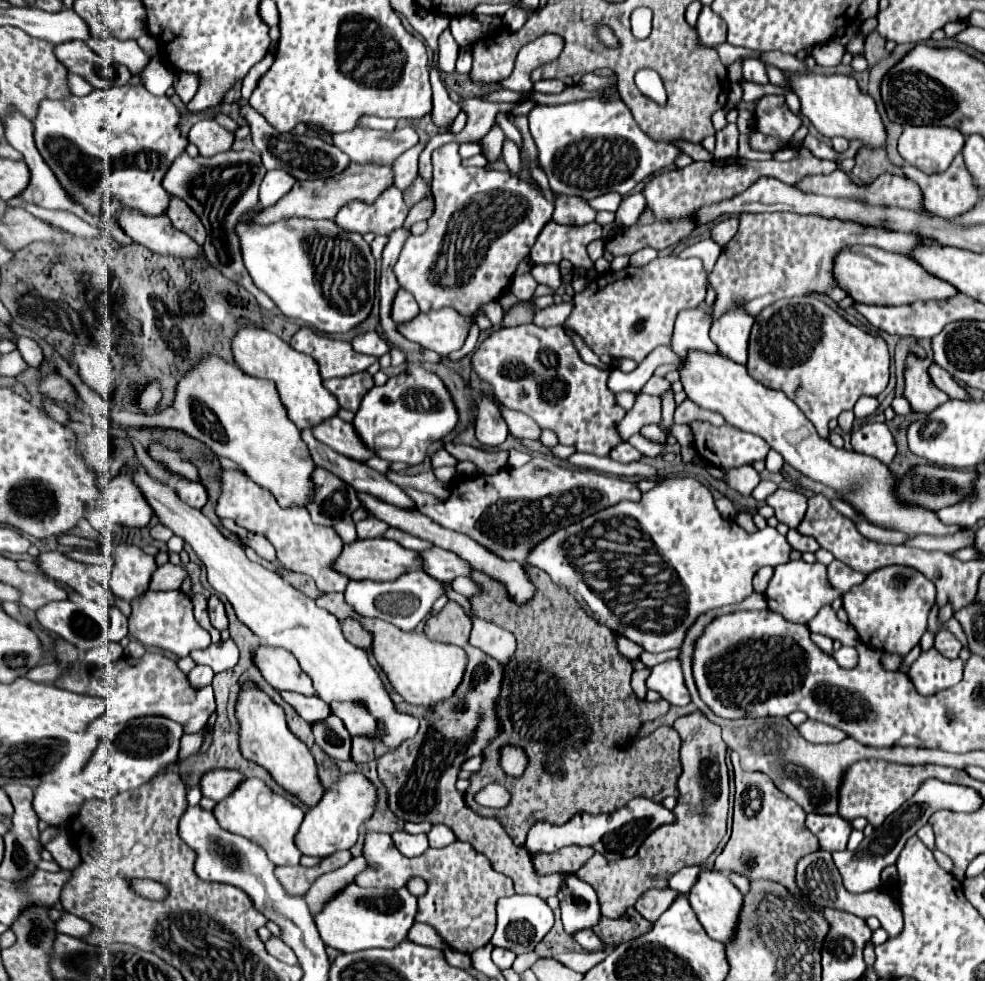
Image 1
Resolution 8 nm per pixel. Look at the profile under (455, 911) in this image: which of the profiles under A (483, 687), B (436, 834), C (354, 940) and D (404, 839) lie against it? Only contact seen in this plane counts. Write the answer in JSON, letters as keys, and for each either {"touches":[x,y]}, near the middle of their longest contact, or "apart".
{"A":{"touches":[490,862]},"B":{"touches":[443,847]},"C":{"touches":[377,887]},"D":{"touches":[406,855]}}

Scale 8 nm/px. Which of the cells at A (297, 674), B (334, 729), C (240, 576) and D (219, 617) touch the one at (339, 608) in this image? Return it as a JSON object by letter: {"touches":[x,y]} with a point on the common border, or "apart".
{"A":"apart","B":"apart","C":{"touches":[326,609]},"D":"apart"}

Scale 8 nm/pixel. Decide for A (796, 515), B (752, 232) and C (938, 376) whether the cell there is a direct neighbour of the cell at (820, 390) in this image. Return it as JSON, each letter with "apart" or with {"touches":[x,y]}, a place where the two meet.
{"A":"apart","B":{"touches":[782,298]},"C":"apart"}

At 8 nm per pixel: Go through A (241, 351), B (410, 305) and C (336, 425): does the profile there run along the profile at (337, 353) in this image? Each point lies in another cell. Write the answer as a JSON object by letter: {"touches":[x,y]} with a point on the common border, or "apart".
{"A":{"touches":[309,356]},"B":"apart","C":"apart"}

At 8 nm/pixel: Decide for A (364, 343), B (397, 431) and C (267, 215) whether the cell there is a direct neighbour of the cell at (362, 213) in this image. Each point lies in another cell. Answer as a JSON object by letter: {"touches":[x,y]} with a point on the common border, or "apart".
{"A":"apart","B":{"touches":[395,230]},"C":{"touches":[363,202]}}

